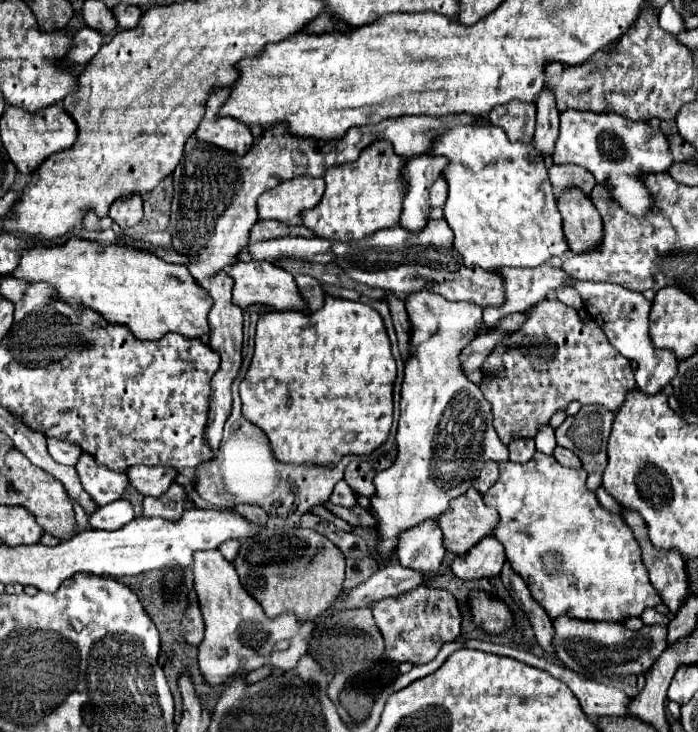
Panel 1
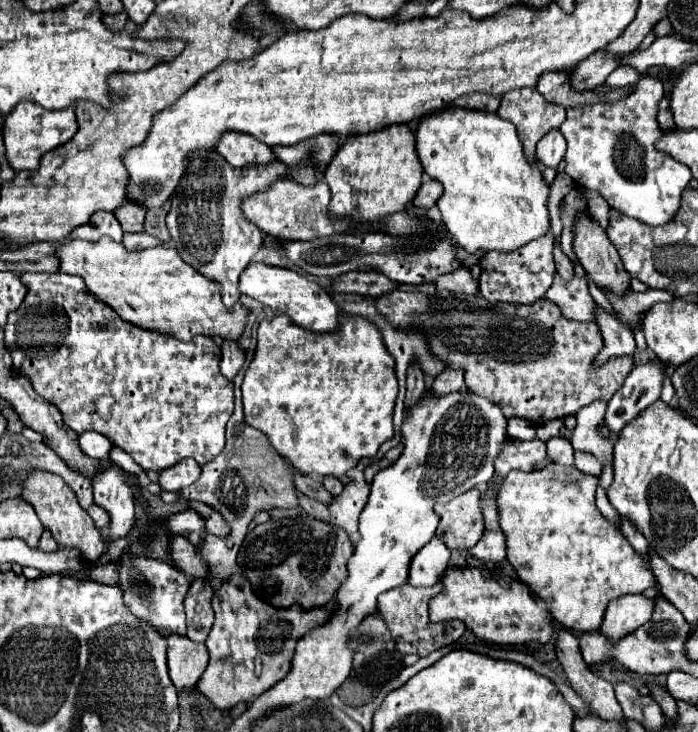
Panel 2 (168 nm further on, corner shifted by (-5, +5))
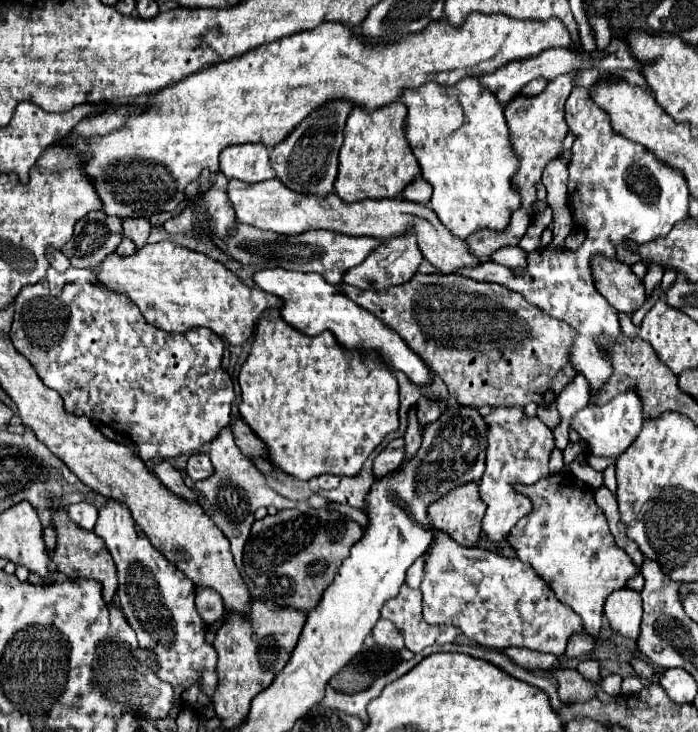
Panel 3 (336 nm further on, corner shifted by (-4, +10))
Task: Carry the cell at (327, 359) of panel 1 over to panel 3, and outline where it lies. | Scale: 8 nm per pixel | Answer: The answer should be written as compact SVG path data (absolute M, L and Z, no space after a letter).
M263 312L259 318L251 354L239 372L239 386L243 422L267 444L273 466L299 480L321 474L355 476L383 438L399 426L397 378L375 352L339 348L331 332L307 336L289 326L277 312Z

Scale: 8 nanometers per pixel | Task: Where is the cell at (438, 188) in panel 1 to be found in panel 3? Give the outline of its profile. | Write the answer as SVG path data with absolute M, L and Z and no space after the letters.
M417 176L417 178L411 182L411 186L407 186L407 188L403 190L403 198L409 200L409 202L417 202L417 204L427 206L427 202L431 200L431 192L433 192L431 184L427 184L427 180L423 180L421 176Z

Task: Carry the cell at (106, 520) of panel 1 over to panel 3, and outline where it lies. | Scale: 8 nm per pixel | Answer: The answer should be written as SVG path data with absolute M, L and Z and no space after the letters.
M79 502L79 504L71 504L65 508L71 516L71 520L83 528L83 530L93 530L95 520L97 520L97 508L89 502Z

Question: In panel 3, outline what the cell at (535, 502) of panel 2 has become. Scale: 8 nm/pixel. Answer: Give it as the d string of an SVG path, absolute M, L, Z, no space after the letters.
M563 470L549 474L531 486L515 484L515 490L531 500L533 510L511 530L511 548L519 560L529 562L535 572L547 580L547 586L563 604L575 610L575 614L583 620L585 632L597 636L607 596L623 588L635 574L639 574L639 568L627 552L615 544L607 518L595 504L593 490L571 476L571 472Z

